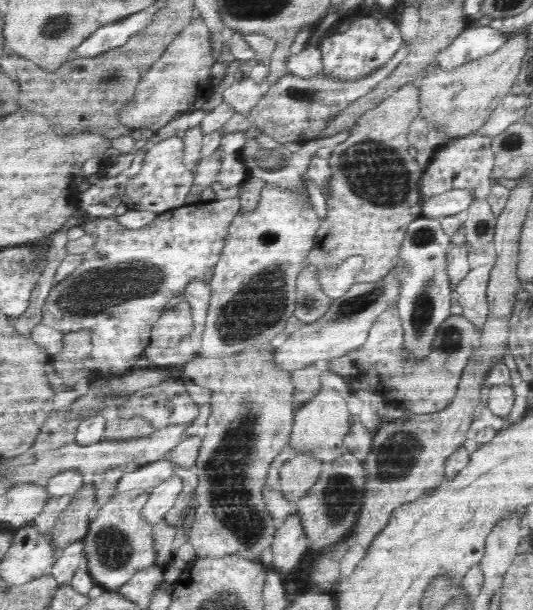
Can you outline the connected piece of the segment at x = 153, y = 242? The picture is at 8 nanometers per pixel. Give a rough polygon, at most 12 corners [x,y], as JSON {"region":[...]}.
{"region":[[239,197],[96,244],[41,323],[88,329],[98,370],[126,372],[164,306],[210,278]]}

